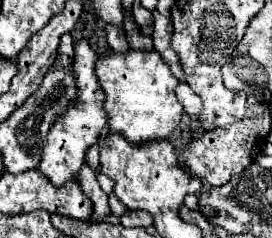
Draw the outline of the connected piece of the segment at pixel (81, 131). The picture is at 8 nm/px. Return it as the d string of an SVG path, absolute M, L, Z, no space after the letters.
M78 40L74 44L74 76L76 76L76 86L78 86L78 98L70 102L70 106L66 108L64 114L60 114L60 118L52 124L52 130L48 132L48 140L42 152L42 162L38 166L38 170L48 176L52 180L54 186L62 186L68 180L74 180L80 166L84 164L84 156L86 156L86 148L92 146L96 142L96 138L106 130L106 118L104 118L104 92L100 90L98 78L96 78L96 62L98 62L98 54L92 48L92 44L88 40Z

